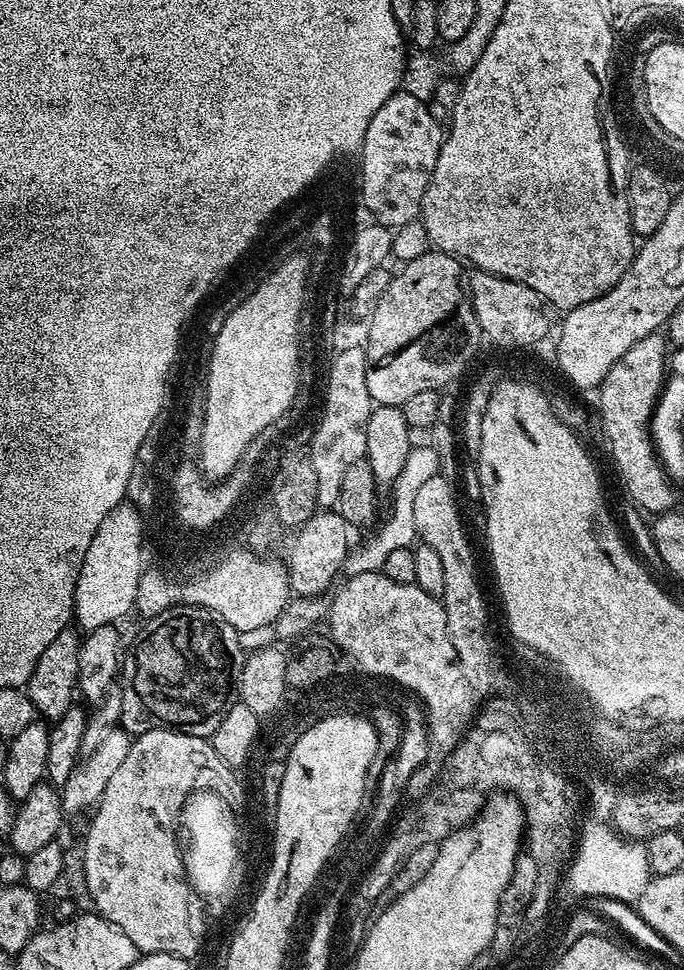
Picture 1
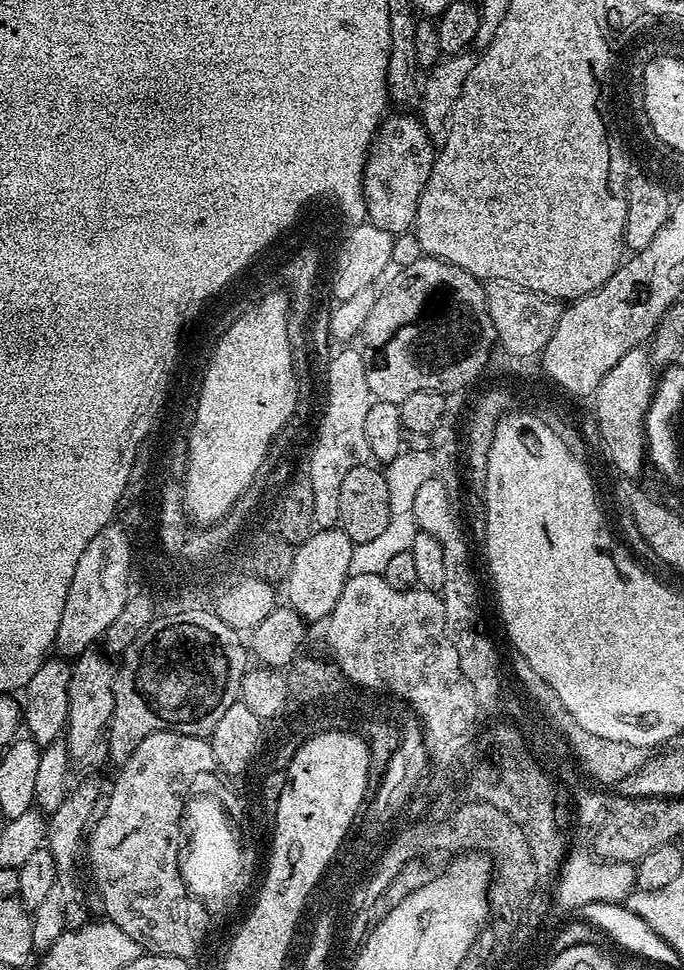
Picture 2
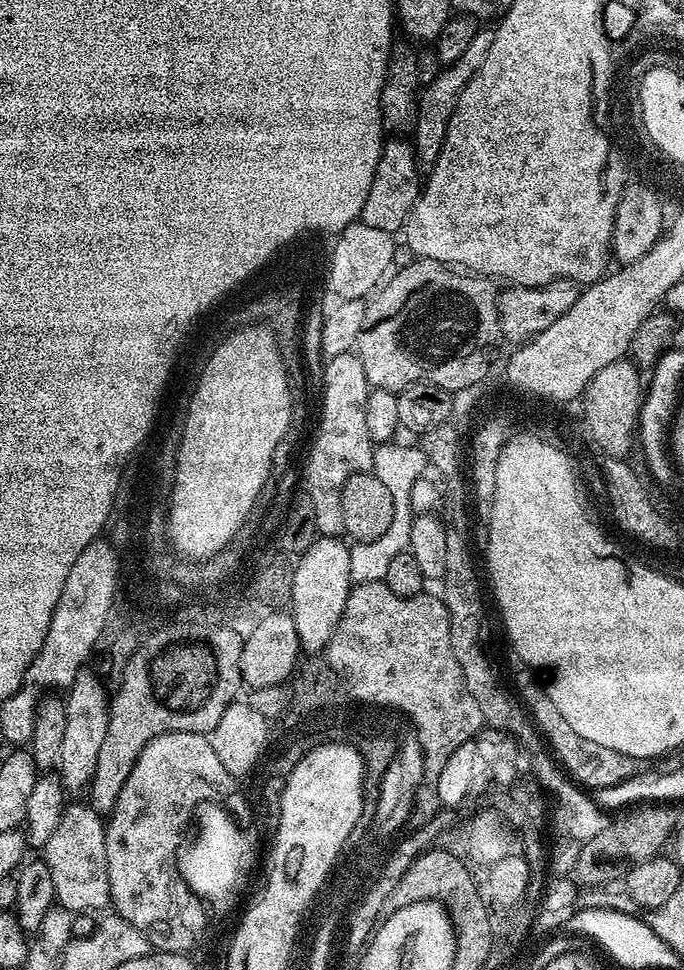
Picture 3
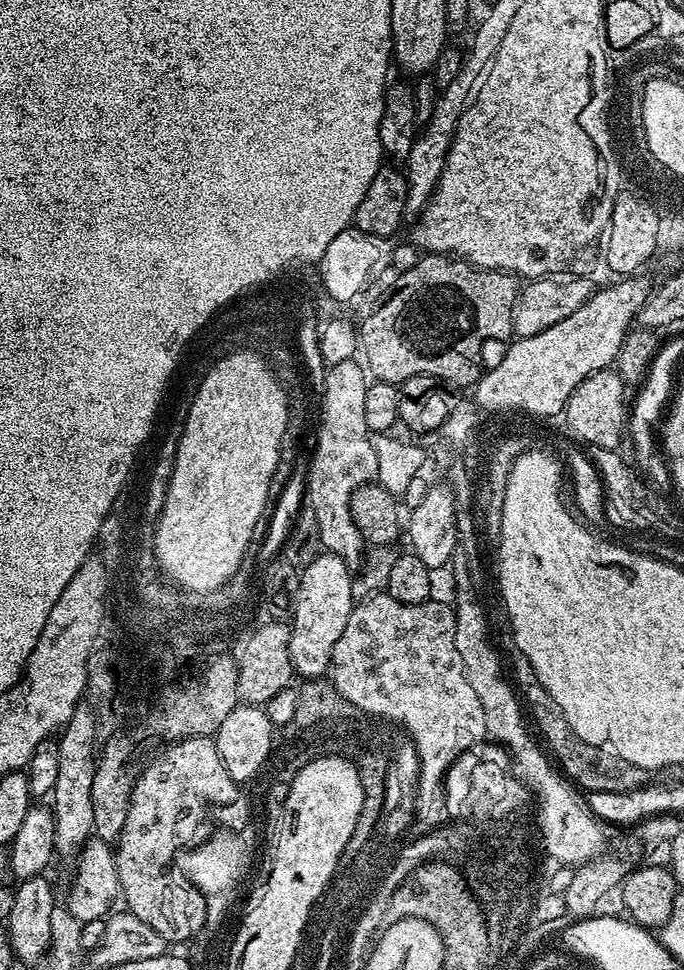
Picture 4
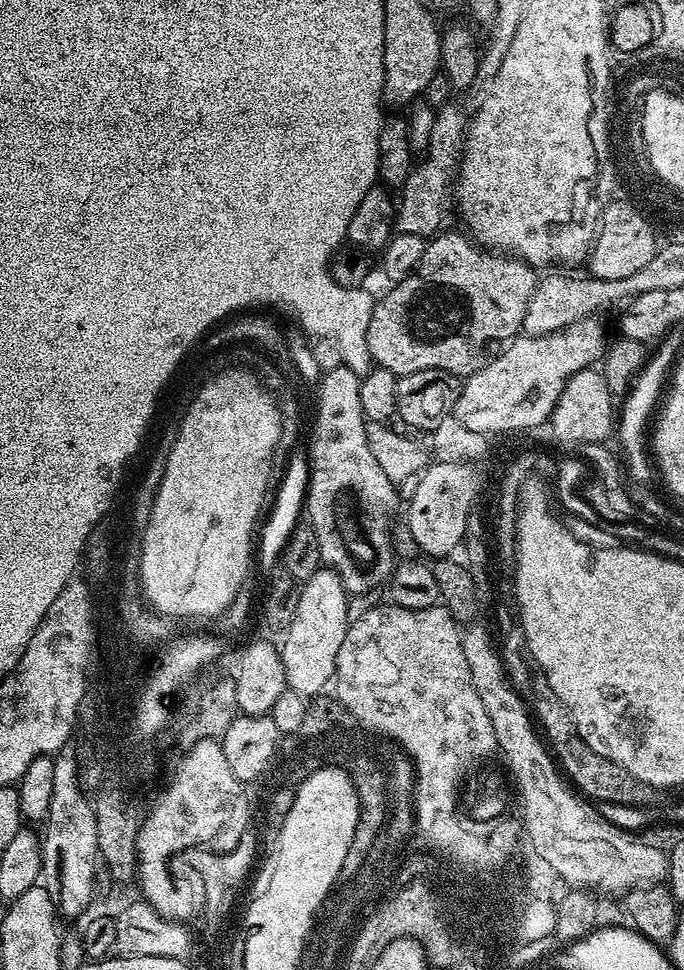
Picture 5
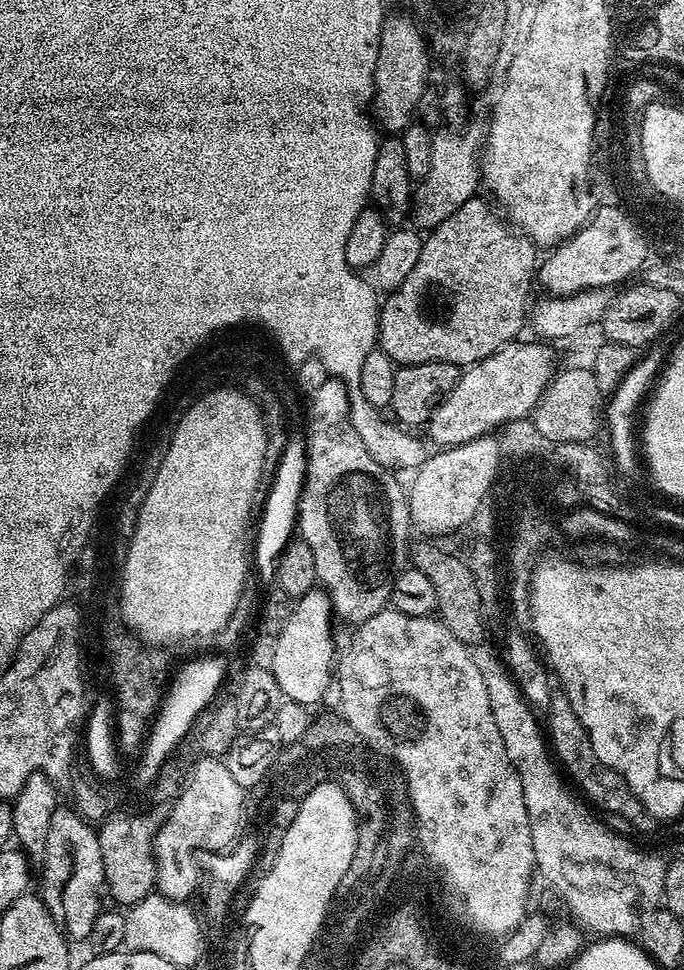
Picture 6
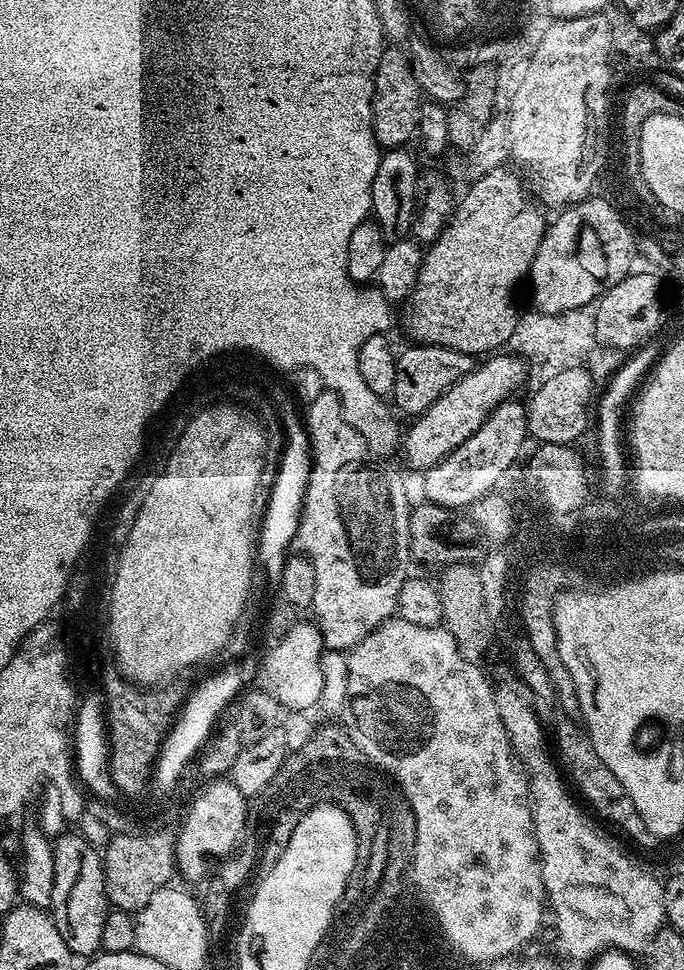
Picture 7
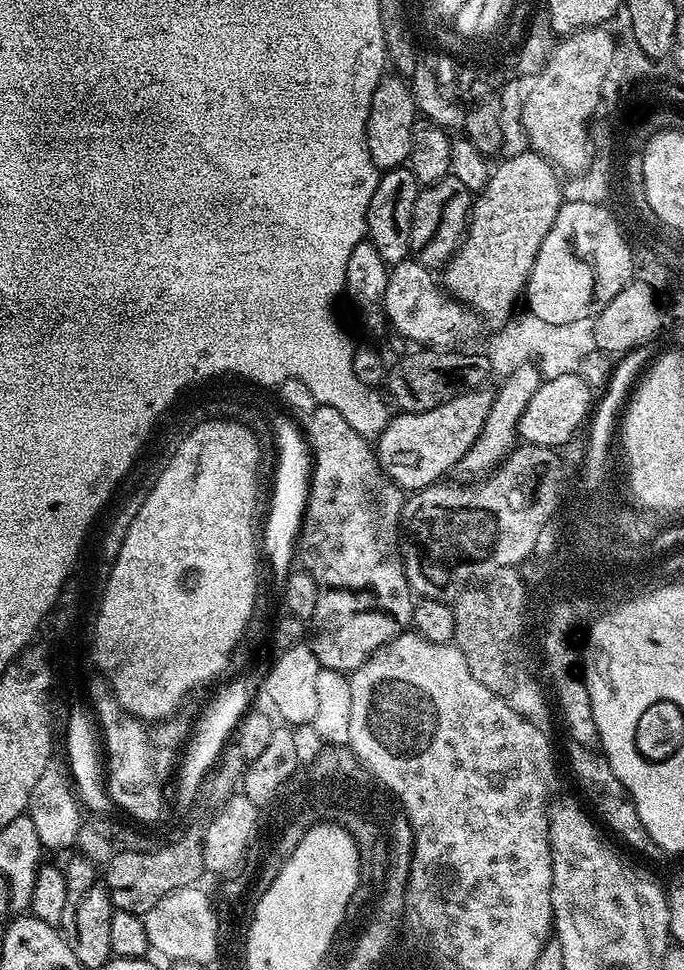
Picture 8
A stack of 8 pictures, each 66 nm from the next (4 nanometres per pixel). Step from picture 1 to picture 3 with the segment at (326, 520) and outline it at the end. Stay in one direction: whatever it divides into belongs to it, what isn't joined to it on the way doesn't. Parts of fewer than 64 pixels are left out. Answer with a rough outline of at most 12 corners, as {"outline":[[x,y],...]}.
{"outline":[[320,536],[295,561],[290,611],[305,653],[346,610],[350,547]]}

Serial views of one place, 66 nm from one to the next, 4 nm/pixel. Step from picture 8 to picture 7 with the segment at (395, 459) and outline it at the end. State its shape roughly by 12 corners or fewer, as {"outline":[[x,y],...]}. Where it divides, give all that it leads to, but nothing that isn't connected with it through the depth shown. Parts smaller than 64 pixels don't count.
{"outline":[[519,359],[473,367],[409,423],[402,453],[427,470],[524,384]]}

